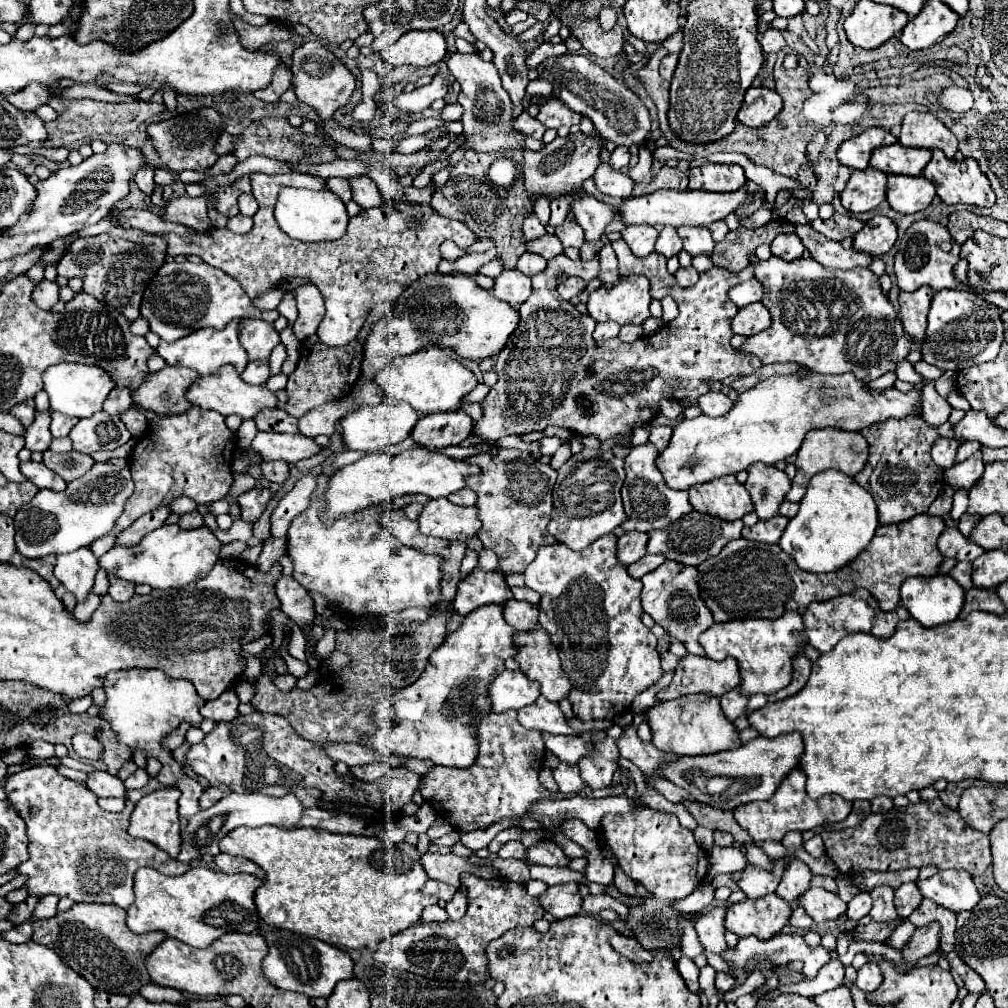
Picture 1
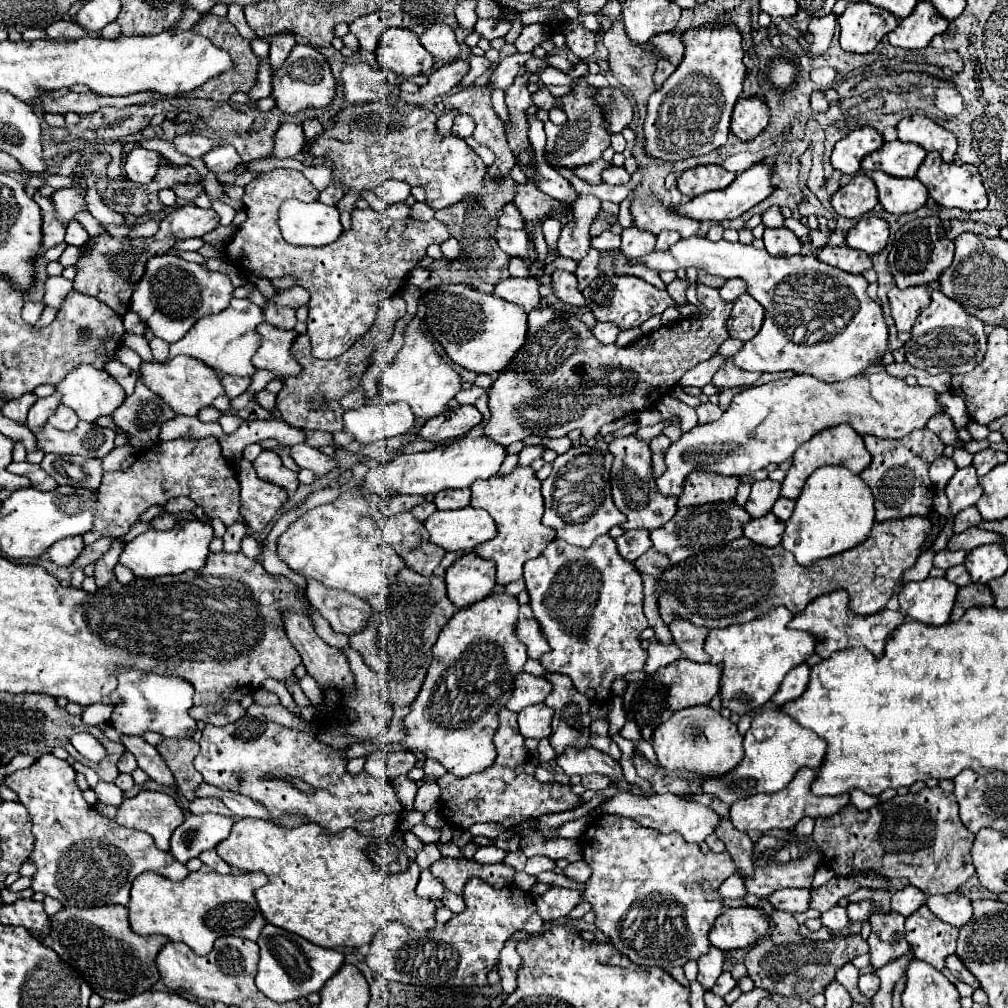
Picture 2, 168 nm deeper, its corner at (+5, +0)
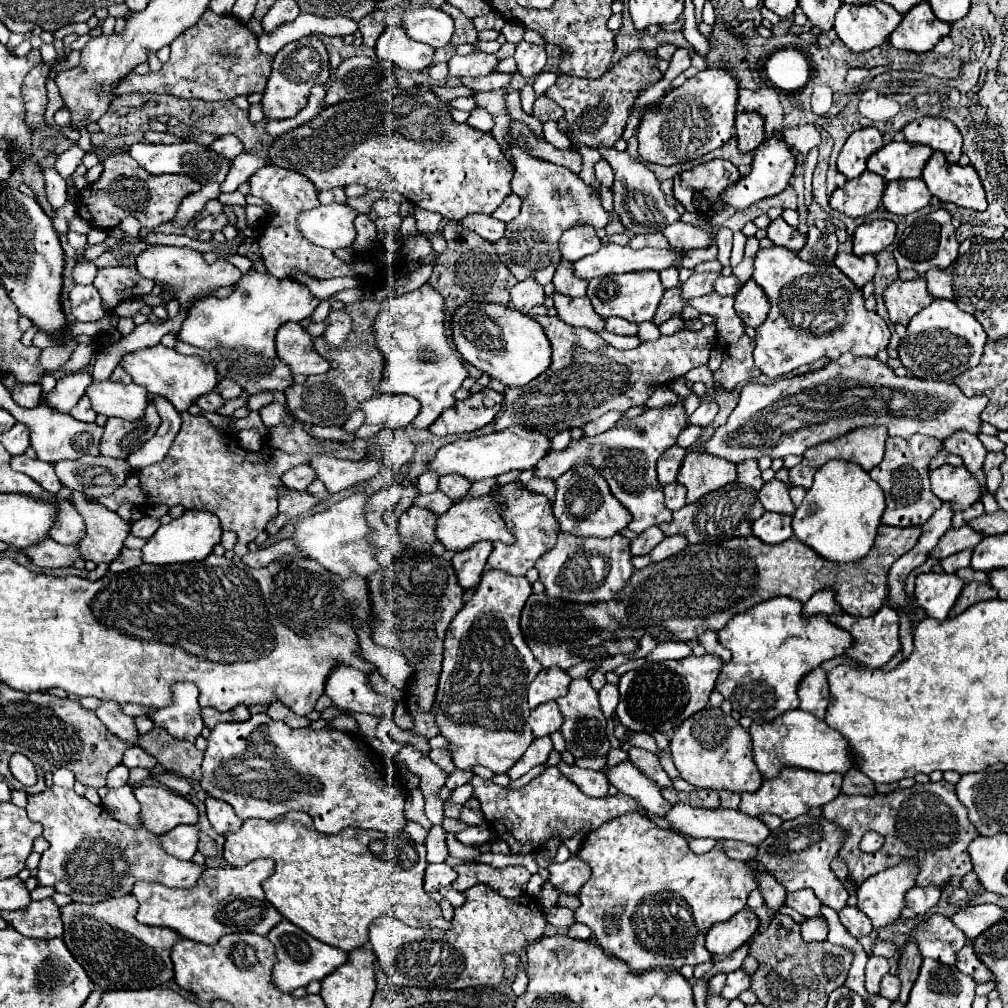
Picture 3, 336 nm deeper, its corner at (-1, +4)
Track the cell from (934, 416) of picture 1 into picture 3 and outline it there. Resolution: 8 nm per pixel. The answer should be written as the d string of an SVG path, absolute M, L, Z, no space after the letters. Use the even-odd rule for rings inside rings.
M953 432L945 442L945 448L949 454L957 454L963 458L965 468L979 480L979 484L985 484L985 476L983 476L983 460L985 460L985 446L981 444L981 440L977 436L971 436L969 432Z

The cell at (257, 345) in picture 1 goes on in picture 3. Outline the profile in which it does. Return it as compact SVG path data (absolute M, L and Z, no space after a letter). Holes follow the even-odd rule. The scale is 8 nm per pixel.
M287 322L277 330L275 336L275 348L277 348L277 356L279 360L283 360L289 368L291 374L303 374L303 376L311 376L311 374L323 374L329 370L329 362L325 362L315 350L313 350L313 342L311 336L305 332L303 326L299 326L297 322Z

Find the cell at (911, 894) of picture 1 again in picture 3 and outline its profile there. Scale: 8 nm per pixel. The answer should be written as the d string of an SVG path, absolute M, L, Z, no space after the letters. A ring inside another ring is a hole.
M913 886L907 896L905 896L905 904L919 916L927 914L937 902L939 902L939 896L941 896L941 890L935 888L935 886L927 886L927 888L919 888L919 886Z

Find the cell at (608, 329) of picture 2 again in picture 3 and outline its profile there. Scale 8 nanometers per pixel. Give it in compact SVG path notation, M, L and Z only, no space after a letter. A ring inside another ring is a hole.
M607 318L605 330L607 332L613 332L613 334L627 334L627 336L629 334L637 334L637 326L635 324L629 324L623 318Z

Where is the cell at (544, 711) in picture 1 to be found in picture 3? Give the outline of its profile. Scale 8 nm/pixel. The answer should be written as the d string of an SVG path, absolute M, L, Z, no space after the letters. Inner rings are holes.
M547 702L547 704L541 704L539 708L531 710L529 728L531 728L531 732L533 732L535 738L549 736L551 732L559 730L561 724L563 724L563 716L559 712L557 702Z

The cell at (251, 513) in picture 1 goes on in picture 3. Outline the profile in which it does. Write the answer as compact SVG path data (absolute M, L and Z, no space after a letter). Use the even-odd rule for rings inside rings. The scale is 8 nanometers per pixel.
M287 486L279 488L279 514L271 520L271 524L267 524L265 532L269 536L277 534L285 522L301 516L303 512L315 508L321 500L311 496L309 492L299 492L299 490L291 490Z

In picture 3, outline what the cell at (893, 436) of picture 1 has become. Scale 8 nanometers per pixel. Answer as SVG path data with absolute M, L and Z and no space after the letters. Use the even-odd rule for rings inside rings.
M915 434L909 440L887 438L887 448L881 464L869 472L869 476L881 486L887 498L881 524L903 526L903 528L923 526L929 520L929 516L941 506L941 500L931 492L931 482L929 482L929 462L933 456L939 454L941 448L943 448L941 440L923 434Z

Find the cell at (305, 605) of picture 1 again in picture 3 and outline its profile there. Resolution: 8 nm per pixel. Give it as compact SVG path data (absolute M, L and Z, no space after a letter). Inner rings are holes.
M337 664L327 682L325 694L333 700L333 704L347 712L365 712L373 716L393 716L395 702L377 694L369 686L369 678L365 672L351 668L347 664Z

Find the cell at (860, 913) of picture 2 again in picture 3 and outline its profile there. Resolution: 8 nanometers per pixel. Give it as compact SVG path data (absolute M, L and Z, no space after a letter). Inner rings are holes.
M899 864L867 878L857 888L857 908L871 920L873 928L887 926L899 918L899 912L905 906L903 896L915 886L915 874L915 864Z

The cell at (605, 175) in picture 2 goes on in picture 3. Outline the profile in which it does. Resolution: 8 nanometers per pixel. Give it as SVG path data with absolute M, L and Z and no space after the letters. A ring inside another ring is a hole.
M599 160L599 162L595 164L595 176L597 176L597 180L599 180L603 186L607 186L607 188L611 188L611 184L613 184L613 180L615 180L615 172L611 172L611 166L607 166L605 160Z

